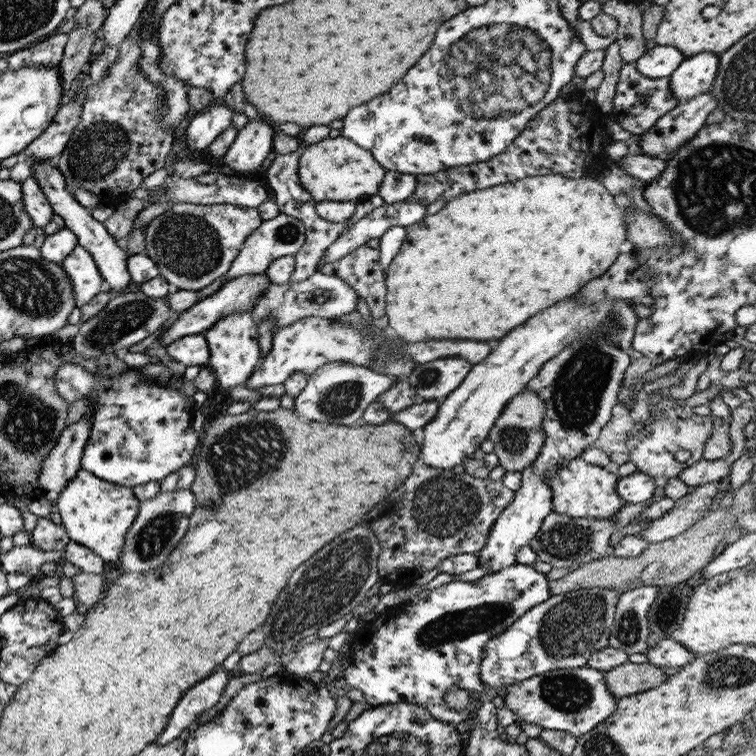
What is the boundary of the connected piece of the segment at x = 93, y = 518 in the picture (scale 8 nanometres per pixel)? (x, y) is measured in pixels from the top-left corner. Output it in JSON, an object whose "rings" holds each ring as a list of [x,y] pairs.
{"rings":[[[80,468],[62,490],[57,500],[58,514],[70,540],[98,554],[105,562],[118,562],[124,550],[126,534],[137,520],[140,503],[133,489],[106,482],[92,472]]]}

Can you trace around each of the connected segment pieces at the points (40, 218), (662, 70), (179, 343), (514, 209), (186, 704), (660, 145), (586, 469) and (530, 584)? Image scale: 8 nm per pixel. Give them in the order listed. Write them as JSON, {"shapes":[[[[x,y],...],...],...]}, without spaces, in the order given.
{"shapes":[[[[31,175],[24,183],[21,183],[21,186],[24,206],[32,219],[33,226],[40,229],[45,228],[46,224],[50,223],[54,212],[46,195],[42,193],[37,179]]],[[[656,45],[646,50],[635,64],[636,69],[648,78],[664,78],[670,77],[684,59],[684,53],[680,49]]],[[[203,333],[190,334],[166,346],[167,353],[186,366],[205,367],[210,360],[210,349]]],[[[552,174],[546,177],[529,177],[520,181],[491,186],[487,189],[475,190],[450,198],[436,214],[426,215],[416,224],[406,226],[406,237],[399,252],[392,259],[385,274],[386,312],[389,329],[400,339],[409,343],[420,340],[442,340],[442,338],[468,338],[470,341],[495,343],[504,338],[512,328],[526,324],[532,316],[542,312],[544,308],[554,306],[556,302],[570,298],[576,294],[589,280],[602,276],[620,256],[620,246],[627,243],[626,221],[624,221],[624,205],[612,195],[602,183],[591,178],[565,178],[564,175]]],[[[221,665],[210,676],[186,690],[174,707],[166,728],[154,740],[156,744],[166,746],[172,740],[185,736],[195,726],[198,716],[222,698],[230,675],[231,673]]],[[[712,91],[704,93],[684,102],[679,102],[676,108],[670,110],[656,121],[656,124],[640,136],[641,153],[646,155],[658,155],[658,157],[674,154],[676,149],[686,144],[705,124],[706,118],[711,112],[718,109],[718,99]]],[[[576,458],[568,464],[560,464],[560,468],[550,468],[546,472],[550,489],[552,489],[553,512],[564,514],[571,518],[610,521],[625,505],[624,499],[616,493],[619,478],[608,471],[608,468],[592,466],[583,459]]],[[[518,562],[494,574],[484,575],[476,582],[452,580],[438,588],[426,589],[410,600],[386,608],[374,621],[366,622],[358,629],[349,641],[349,661],[343,671],[344,684],[358,688],[364,697],[363,701],[372,706],[395,702],[420,703],[437,720],[456,725],[468,718],[477,698],[472,697],[472,704],[466,710],[456,712],[445,706],[446,691],[465,688],[484,692],[480,668],[485,658],[486,643],[551,596],[550,581],[546,574],[534,569],[533,565]]]]}

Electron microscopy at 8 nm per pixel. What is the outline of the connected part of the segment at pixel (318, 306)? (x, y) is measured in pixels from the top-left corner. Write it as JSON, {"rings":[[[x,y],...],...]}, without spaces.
{"rings":[[[316,272],[304,282],[296,284],[284,283],[282,285],[271,283],[268,290],[258,298],[252,310],[256,320],[272,321],[274,323],[274,334],[284,326],[292,325],[306,317],[318,317],[321,319],[340,318],[344,314],[357,312],[358,310],[358,291],[350,284],[335,276]]]}

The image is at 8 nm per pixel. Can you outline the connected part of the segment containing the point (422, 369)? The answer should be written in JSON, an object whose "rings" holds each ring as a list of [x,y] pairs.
{"rings":[[[462,357],[437,358],[414,367],[408,377],[411,388],[423,401],[446,398],[467,378],[473,364]]]}

